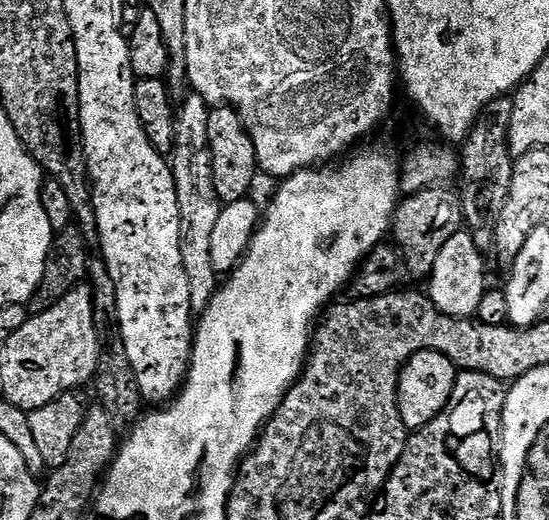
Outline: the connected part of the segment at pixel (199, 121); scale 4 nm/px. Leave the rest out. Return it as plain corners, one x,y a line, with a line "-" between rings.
194,94
188,96
177,118
171,172
175,176
181,210
181,238
183,239
181,258
185,266
185,274
189,278
191,310
192,313
201,314
209,306
217,291
217,280
215,284
217,273
213,266
213,258
209,258
209,242
213,239
213,226
217,226
221,201
213,184
213,158
209,136
211,108
204,96

